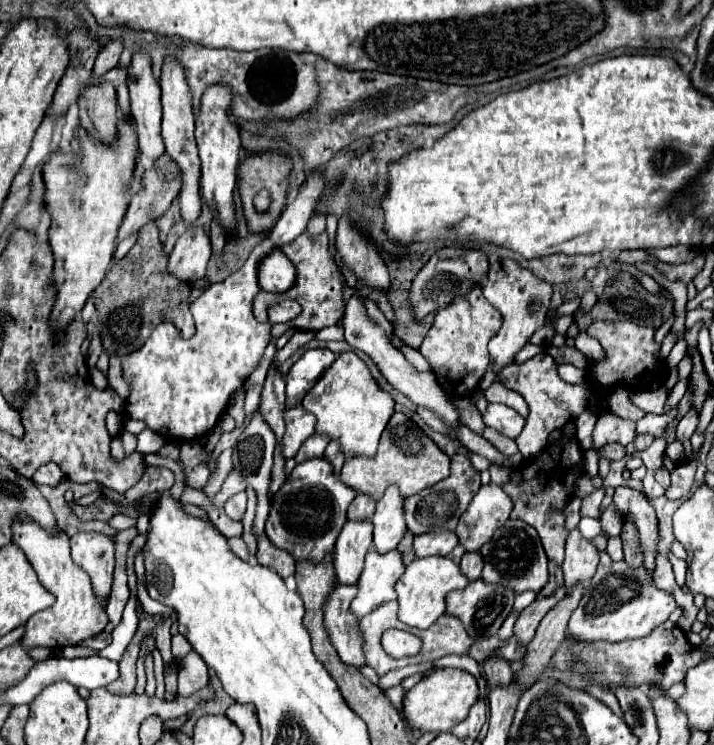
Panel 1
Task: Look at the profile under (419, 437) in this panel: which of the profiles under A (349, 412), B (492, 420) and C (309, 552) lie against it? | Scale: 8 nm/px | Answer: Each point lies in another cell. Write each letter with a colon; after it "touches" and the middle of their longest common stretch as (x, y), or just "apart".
A: touches (378, 443)
B: apart
C: touches (346, 484)

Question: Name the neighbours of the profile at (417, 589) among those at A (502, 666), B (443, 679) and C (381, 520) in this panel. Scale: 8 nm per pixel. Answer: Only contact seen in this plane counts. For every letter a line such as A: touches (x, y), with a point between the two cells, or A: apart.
A: apart
B: apart
C: apart

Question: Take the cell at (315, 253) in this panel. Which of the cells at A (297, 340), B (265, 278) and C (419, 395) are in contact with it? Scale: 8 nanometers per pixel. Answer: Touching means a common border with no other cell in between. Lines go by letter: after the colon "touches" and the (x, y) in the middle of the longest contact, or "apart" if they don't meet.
A: touches (305, 330)
B: touches (294, 277)
C: touches (343, 311)

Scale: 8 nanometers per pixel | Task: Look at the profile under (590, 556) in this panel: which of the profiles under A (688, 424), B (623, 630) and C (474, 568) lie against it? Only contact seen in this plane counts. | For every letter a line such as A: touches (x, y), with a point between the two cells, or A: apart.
A: apart
B: touches (595, 571)
C: apart

